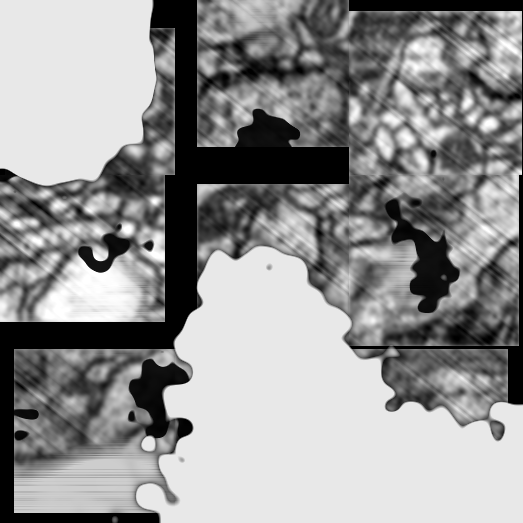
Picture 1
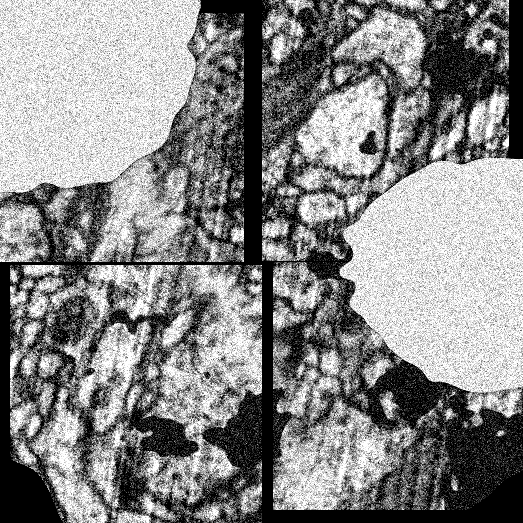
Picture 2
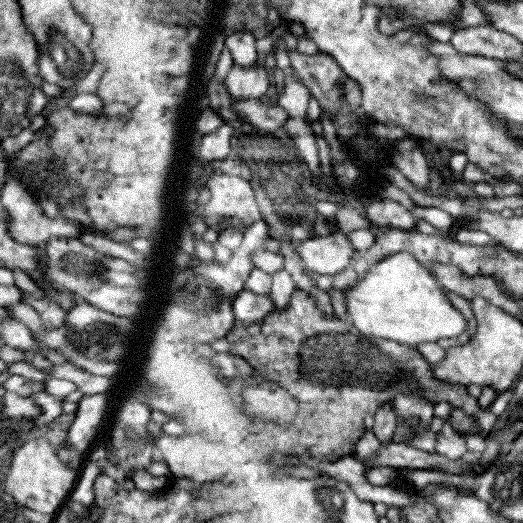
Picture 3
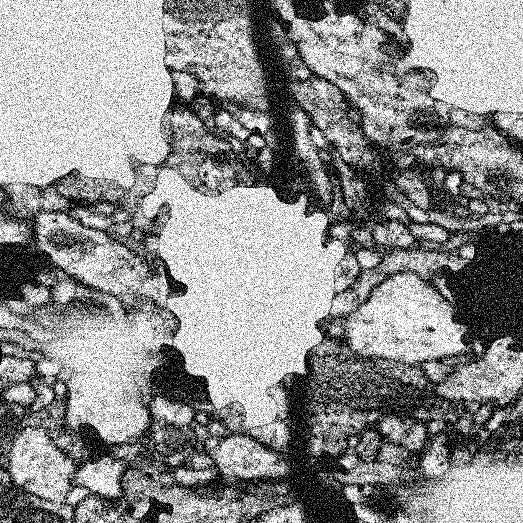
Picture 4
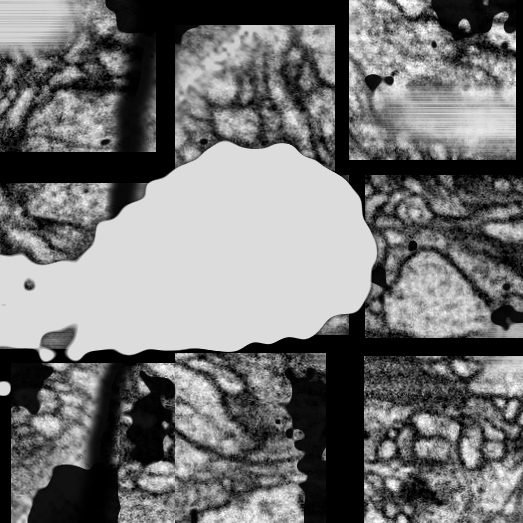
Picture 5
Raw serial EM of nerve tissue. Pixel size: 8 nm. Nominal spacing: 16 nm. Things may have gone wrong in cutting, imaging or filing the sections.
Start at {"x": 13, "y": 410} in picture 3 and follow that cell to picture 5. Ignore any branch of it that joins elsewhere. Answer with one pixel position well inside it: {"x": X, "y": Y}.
{"x": 47, "y": 425}

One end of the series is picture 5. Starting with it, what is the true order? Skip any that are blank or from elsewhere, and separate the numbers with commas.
5, 2, 4, 1, 3

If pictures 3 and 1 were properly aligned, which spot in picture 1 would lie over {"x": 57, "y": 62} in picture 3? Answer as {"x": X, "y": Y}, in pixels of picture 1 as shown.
{"x": 337, "y": 19}

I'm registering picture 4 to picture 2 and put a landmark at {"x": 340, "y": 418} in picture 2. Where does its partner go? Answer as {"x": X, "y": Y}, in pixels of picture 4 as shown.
{"x": 254, "y": 89}

